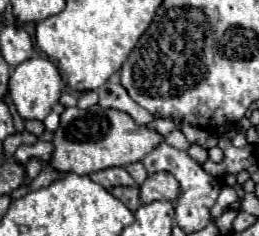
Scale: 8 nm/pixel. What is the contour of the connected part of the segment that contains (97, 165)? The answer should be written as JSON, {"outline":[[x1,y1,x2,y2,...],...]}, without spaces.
{"outline":[[99,104,91,108,65,108,61,114,61,124,57,132,53,132,53,154,45,166,51,166,59,172,75,172,79,176,89,176,93,172,111,168,111,166,127,166,139,162,149,154,157,144,163,142,163,136,147,126,137,126,133,118,119,110,103,110]]}

